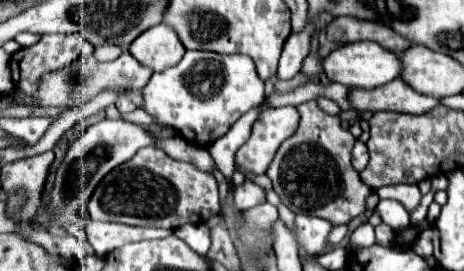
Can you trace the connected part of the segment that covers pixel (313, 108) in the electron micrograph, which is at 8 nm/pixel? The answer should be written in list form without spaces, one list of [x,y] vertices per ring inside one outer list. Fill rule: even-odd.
[[[315,101],[297,107],[301,113],[299,129],[277,149],[275,159],[267,169],[275,193],[293,211],[303,215],[317,215],[333,225],[349,223],[365,213],[367,199],[375,193],[367,187],[351,165],[351,149],[355,137],[341,127],[341,119],[323,113]]]

